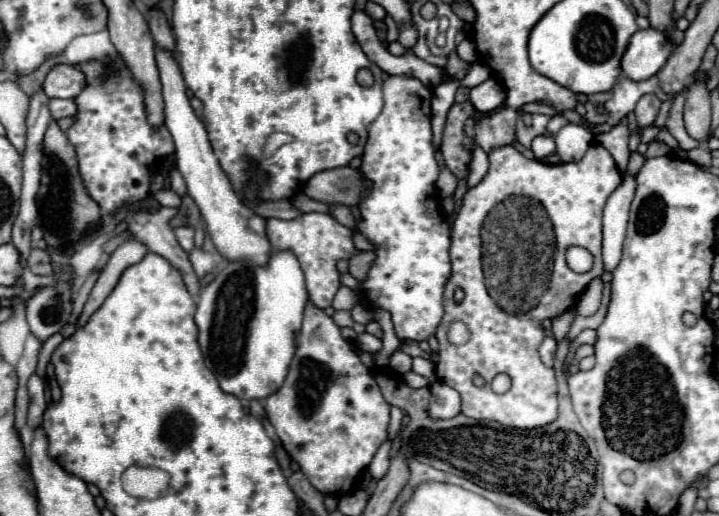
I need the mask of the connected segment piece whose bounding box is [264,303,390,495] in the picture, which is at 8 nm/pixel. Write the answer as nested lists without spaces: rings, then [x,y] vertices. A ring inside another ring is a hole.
[[[308,303],[304,309],[302,329],[296,337],[296,353],[290,363],[286,381],[274,395],[264,401],[264,407],[268,421],[276,429],[276,435],[280,437],[288,455],[298,461],[308,481],[324,495],[346,495],[354,491],[356,477],[368,467],[374,453],[388,437],[390,405],[384,401],[380,387],[376,385],[368,367],[364,367],[360,361],[358,347],[346,341],[332,317],[318,309],[314,303]]]

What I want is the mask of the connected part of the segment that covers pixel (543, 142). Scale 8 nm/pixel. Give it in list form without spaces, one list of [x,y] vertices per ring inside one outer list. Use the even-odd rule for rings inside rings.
[[[550,135],[536,137],[536,139],[532,141],[532,151],[534,151],[534,155],[536,155],[538,159],[542,159],[542,157],[548,157],[548,155],[552,155],[552,153],[556,151],[556,143],[554,143],[554,139],[552,139]]]

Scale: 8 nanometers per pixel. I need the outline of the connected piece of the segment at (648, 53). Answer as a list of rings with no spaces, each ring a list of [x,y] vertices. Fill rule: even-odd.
[[[640,29],[632,35],[630,45],[622,57],[622,71],[634,81],[656,75],[672,53],[672,39],[666,31]]]

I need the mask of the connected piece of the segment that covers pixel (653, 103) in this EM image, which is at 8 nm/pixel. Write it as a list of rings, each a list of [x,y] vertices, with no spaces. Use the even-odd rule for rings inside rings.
[[[644,95],[638,103],[636,103],[636,109],[634,109],[634,115],[638,119],[638,125],[640,129],[644,127],[650,127],[660,111],[660,99],[656,95]]]

